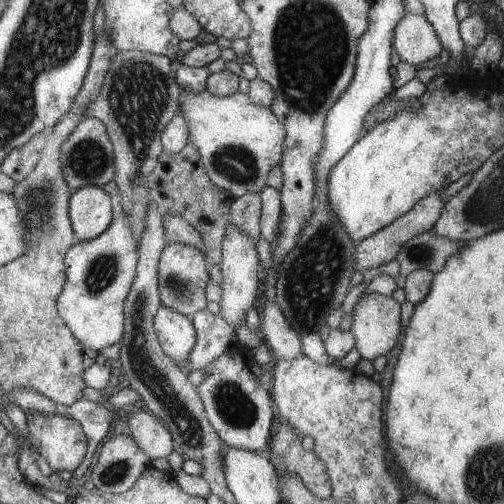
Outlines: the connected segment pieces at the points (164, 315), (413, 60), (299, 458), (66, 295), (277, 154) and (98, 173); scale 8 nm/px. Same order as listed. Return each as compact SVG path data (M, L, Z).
M160 306L153 315L152 323L161 350L175 365L182 366L196 339L190 318Z
M406 13L397 21L393 34L393 50L401 61L414 67L443 50L437 33L425 16Z
M280 423L273 432L269 446L269 462L281 478L287 473L295 473L315 496L326 501L332 490L326 468L313 451L301 447L300 436L287 424Z
M125 211L112 216L109 226L99 236L91 240L75 241L63 257L66 279L59 296L55 301L58 315L63 319L65 326L71 331L74 338L85 346L85 350L99 350L116 343L122 338L124 314L122 306L124 298L130 289L138 261L138 242L130 229L130 218Z
M206 88L196 93L181 90L178 112L186 122L186 142L198 152L213 185L236 198L265 187L266 174L277 165L283 152L284 128L270 109L254 105L245 93L215 96Z
M85 116L85 118L81 118L61 143L58 163L69 193L87 185L102 187L113 180L115 167L112 144L103 124L93 117Z

